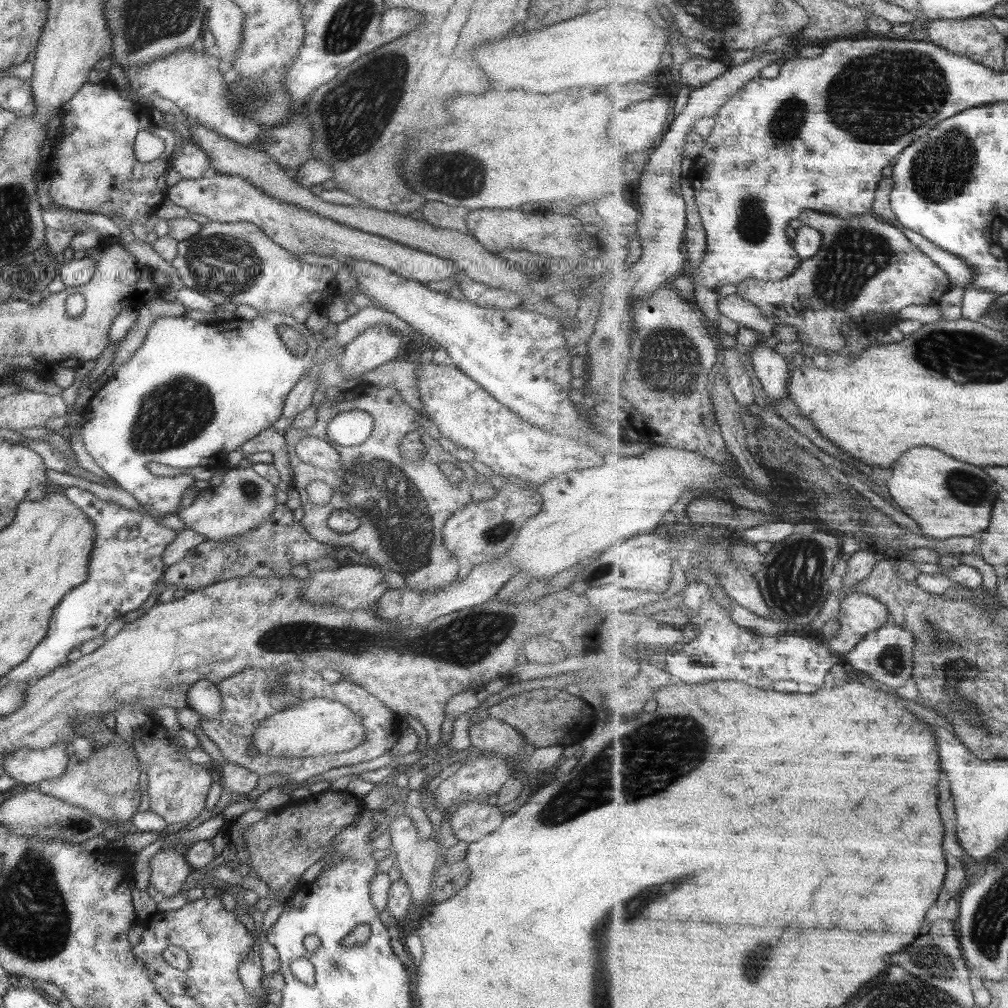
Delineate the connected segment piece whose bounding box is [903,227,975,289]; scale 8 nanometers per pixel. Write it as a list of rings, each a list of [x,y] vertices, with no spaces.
[[[903,228],[903,233],[921,251],[926,252],[931,257],[931,260],[949,276],[953,287],[972,288],[971,283],[975,279],[975,272],[973,272],[973,268],[961,256],[957,256],[957,254],[953,254],[945,250],[945,248],[937,246],[935,242],[931,242],[931,240],[928,240],[925,236],[919,234],[919,232],[911,230],[911,228]]]

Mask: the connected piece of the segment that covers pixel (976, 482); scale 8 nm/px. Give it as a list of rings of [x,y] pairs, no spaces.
[[[911,448],[905,452],[905,456],[893,466],[893,474],[885,486],[923,533],[939,540],[959,535],[975,536],[986,531],[1002,488],[983,468],[955,460],[937,448]]]

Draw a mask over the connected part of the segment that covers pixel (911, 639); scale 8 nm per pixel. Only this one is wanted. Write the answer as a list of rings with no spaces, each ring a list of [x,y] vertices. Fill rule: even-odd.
[[[889,622],[879,630],[870,632],[857,646],[843,658],[849,667],[862,671],[870,679],[880,681],[887,687],[897,690],[907,684],[915,671],[914,653],[916,636],[912,630],[906,629],[896,622]]]

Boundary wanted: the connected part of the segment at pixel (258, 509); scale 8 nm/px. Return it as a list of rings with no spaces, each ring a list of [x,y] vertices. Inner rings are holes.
[[[233,467],[225,471],[219,486],[197,491],[187,508],[176,512],[184,528],[194,530],[207,540],[227,540],[260,526],[276,507],[275,487],[250,468]]]

